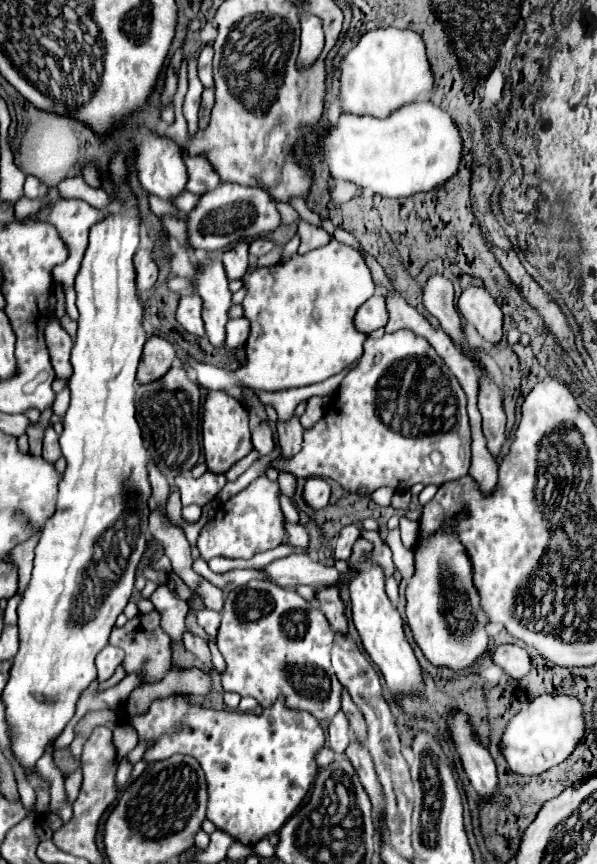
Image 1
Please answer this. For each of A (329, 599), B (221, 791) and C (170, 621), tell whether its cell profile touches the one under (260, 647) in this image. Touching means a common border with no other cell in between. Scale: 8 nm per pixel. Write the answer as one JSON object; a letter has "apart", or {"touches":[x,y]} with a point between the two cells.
{"A":{"touches":[326,618]},"B":{"touches":[291,707]},"C":"apart"}

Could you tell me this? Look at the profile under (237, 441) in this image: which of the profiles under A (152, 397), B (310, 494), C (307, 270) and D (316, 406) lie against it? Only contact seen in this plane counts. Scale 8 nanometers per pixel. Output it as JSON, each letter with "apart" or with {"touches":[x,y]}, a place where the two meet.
{"A":{"touches":[201,430]},"B":"apart","C":{"touches":[225,391]},"D":"apart"}

